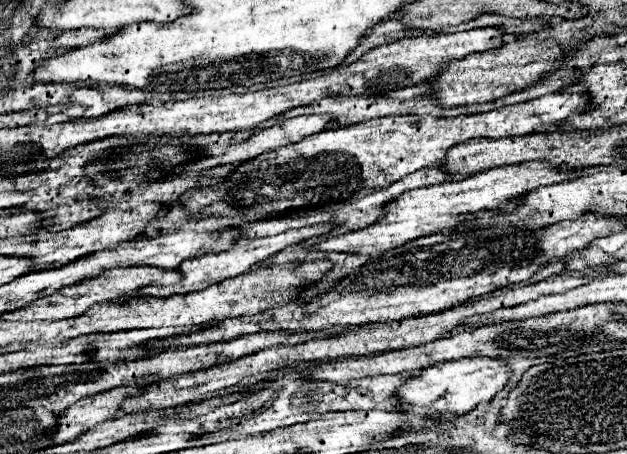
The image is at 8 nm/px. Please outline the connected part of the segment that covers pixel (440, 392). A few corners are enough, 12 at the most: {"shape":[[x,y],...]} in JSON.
{"shape":[[465,358],[409,376],[395,398],[437,416],[489,402],[503,360]]}

